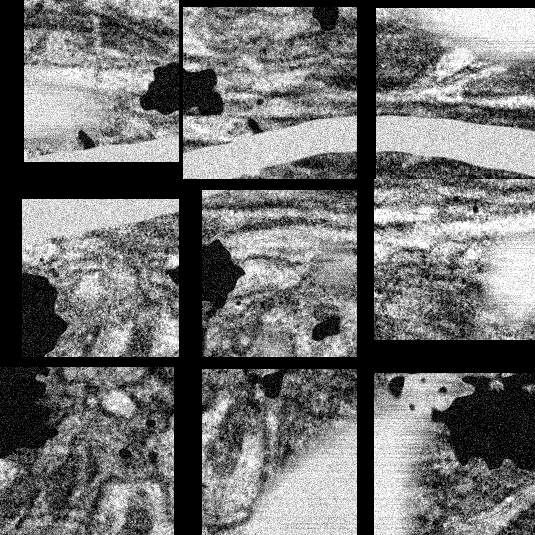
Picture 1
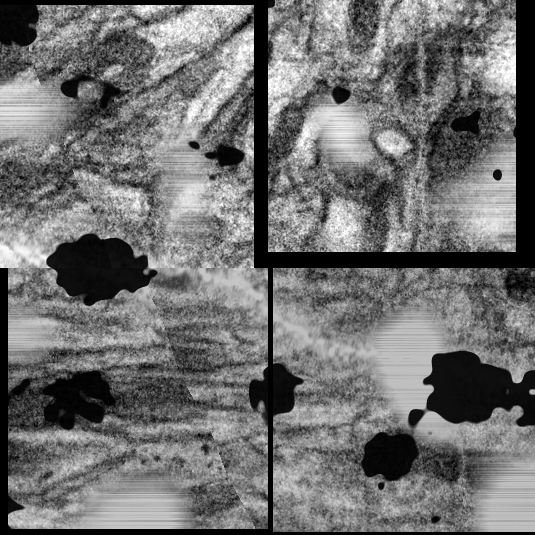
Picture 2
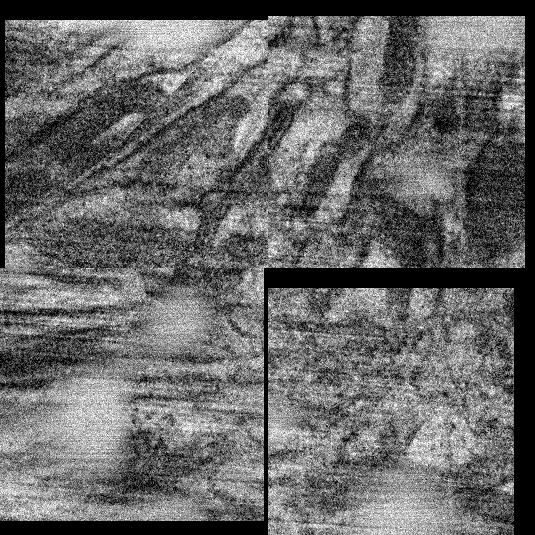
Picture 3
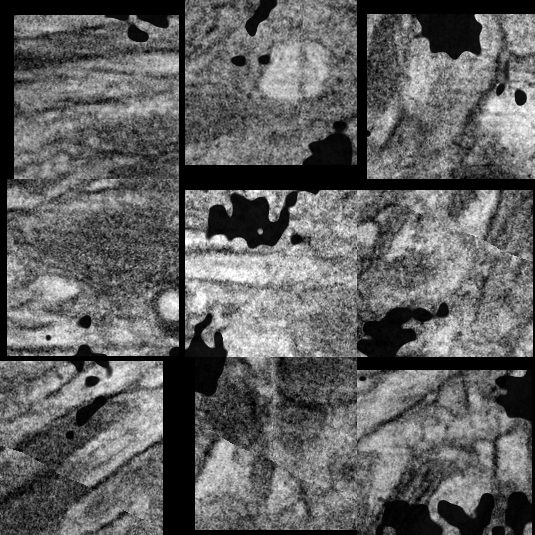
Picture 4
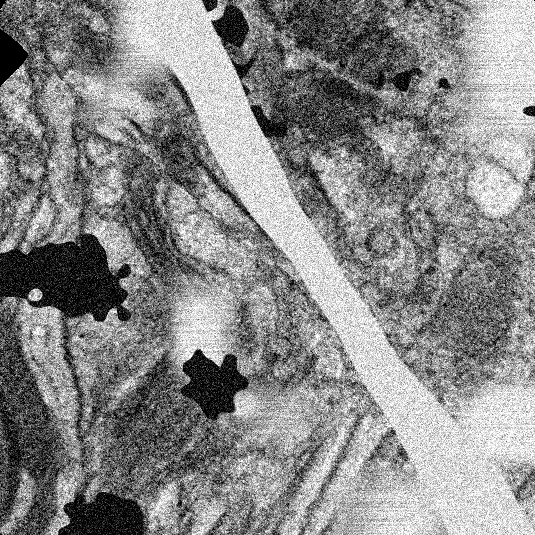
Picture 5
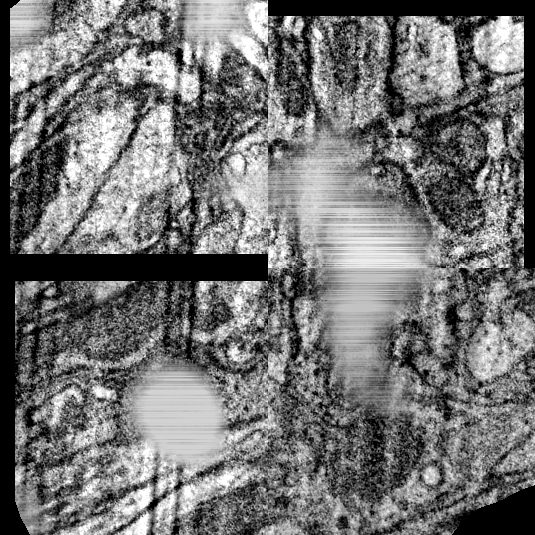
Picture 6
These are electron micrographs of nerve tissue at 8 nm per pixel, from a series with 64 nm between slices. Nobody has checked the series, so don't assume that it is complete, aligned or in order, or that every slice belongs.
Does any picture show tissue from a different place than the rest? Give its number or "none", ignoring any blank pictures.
none

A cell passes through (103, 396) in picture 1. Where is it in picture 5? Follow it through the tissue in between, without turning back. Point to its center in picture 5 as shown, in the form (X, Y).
(300, 59)

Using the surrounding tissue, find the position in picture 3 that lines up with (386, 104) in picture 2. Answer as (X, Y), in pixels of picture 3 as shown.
(425, 139)

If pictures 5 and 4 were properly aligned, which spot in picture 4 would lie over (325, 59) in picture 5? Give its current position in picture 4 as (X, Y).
(279, 389)

